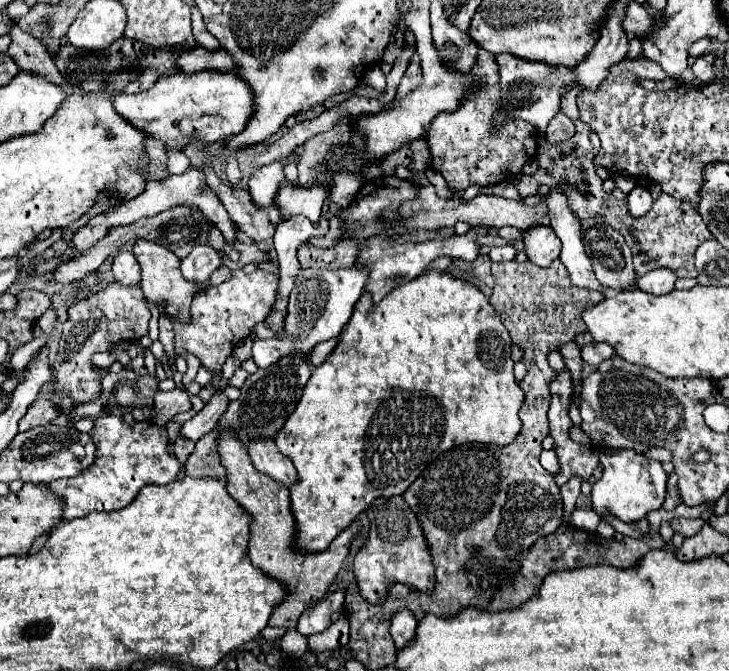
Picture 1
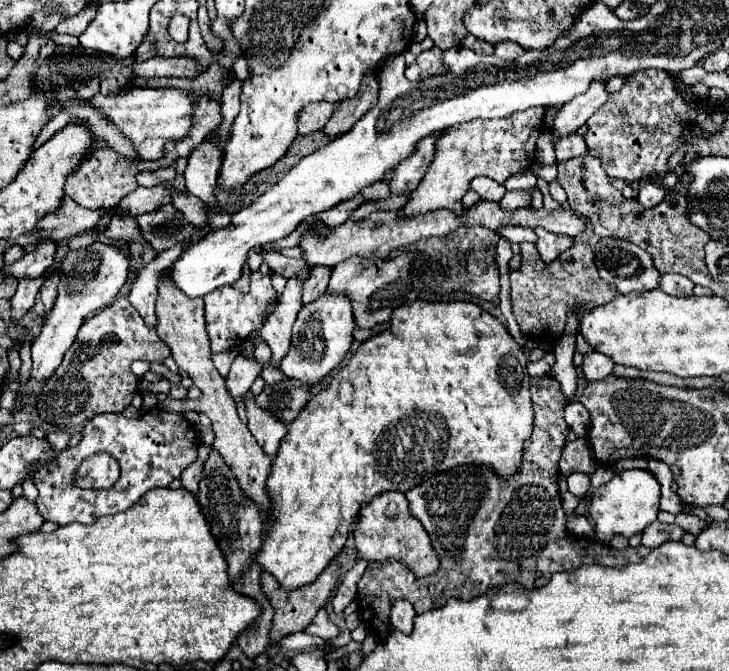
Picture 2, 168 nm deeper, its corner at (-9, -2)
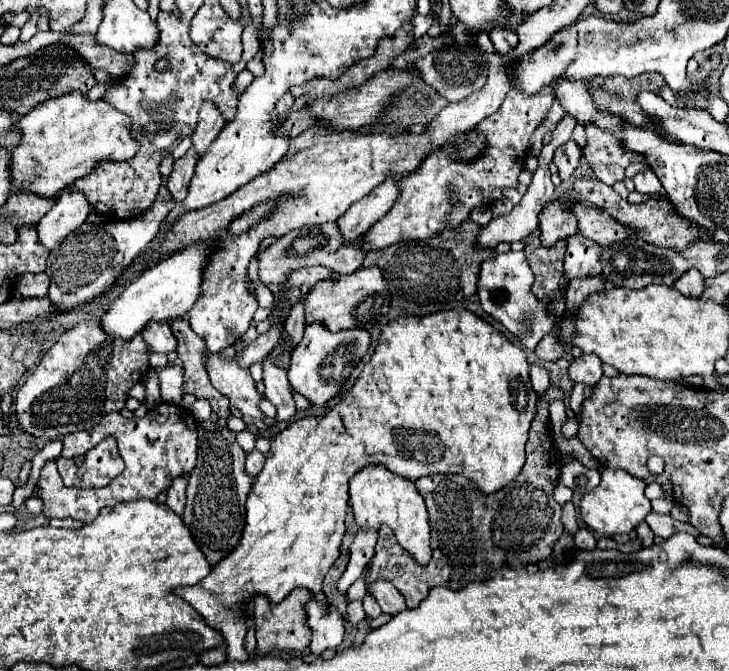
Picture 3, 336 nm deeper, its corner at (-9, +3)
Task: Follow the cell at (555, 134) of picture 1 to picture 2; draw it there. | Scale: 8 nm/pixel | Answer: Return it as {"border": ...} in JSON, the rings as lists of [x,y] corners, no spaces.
{"border":[[[580,133],[564,135],[556,141],[556,161],[566,161],[570,157],[578,157],[578,155],[586,155],[586,153],[588,153],[588,147]]]}

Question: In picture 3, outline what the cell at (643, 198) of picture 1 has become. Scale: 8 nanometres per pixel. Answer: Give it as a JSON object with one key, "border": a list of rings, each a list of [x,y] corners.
{"border":[[[644,170],[644,172],[638,172],[634,178],[632,178],[634,186],[636,186],[636,192],[642,192],[642,194],[654,194],[654,192],[662,192],[662,184],[658,182],[656,174],[652,170]]]}

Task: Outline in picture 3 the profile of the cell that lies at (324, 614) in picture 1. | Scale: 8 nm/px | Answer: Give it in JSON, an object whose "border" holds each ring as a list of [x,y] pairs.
{"border":[[[358,528],[356,538],[350,546],[350,562],[346,566],[346,572],[338,580],[338,590],[346,592],[362,574],[370,558],[374,556],[374,546],[376,546],[378,530],[376,528]]]}

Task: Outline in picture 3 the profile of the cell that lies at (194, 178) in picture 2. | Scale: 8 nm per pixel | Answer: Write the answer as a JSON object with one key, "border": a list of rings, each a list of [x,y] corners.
{"border":[[[204,102],[198,114],[198,124],[192,134],[192,144],[196,152],[202,156],[206,148],[214,142],[218,132],[228,124],[228,120],[222,116],[222,112],[216,108],[214,102]]]}

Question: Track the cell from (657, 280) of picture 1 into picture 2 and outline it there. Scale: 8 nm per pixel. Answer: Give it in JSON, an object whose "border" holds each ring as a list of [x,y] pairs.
{"border":[[[668,273],[668,275],[662,275],[660,279],[660,289],[668,295],[692,295],[692,289],[694,289],[694,283],[682,275],[674,275],[674,273]]]}

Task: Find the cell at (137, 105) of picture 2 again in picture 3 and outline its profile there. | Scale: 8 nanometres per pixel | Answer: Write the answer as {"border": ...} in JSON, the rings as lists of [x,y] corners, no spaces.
{"border":[[[78,92],[38,104],[18,120],[16,128],[20,132],[20,142],[18,148],[12,152],[12,164],[10,164],[12,190],[36,194],[40,198],[56,196],[60,190],[72,186],[74,180],[90,174],[90,170],[94,170],[94,166],[100,160],[128,160],[138,152],[138,142],[130,134],[130,118],[102,100],[90,102],[86,100],[84,94]]]}

